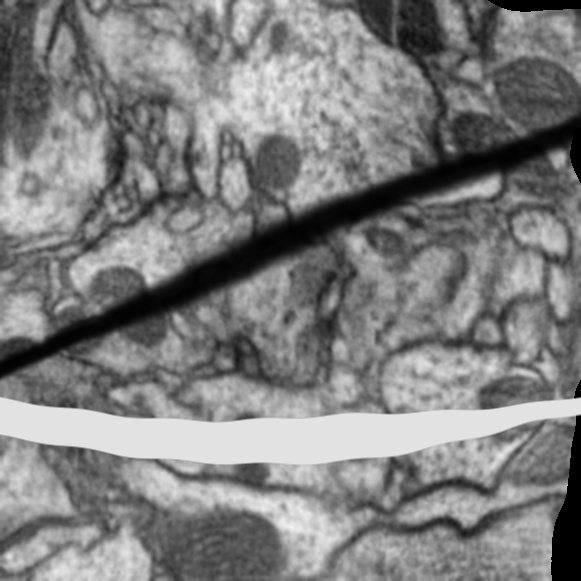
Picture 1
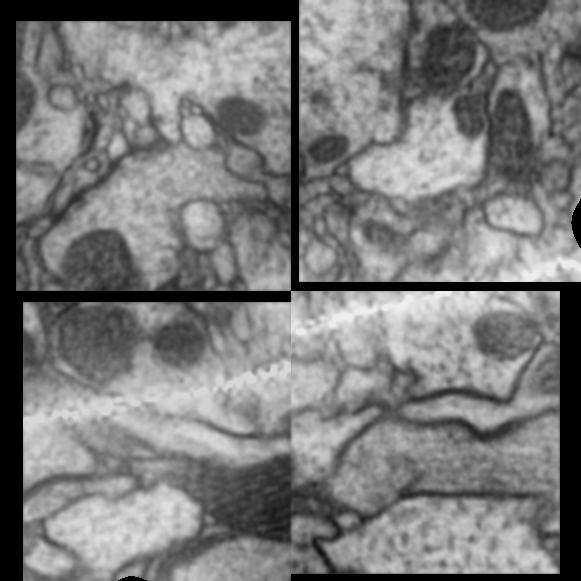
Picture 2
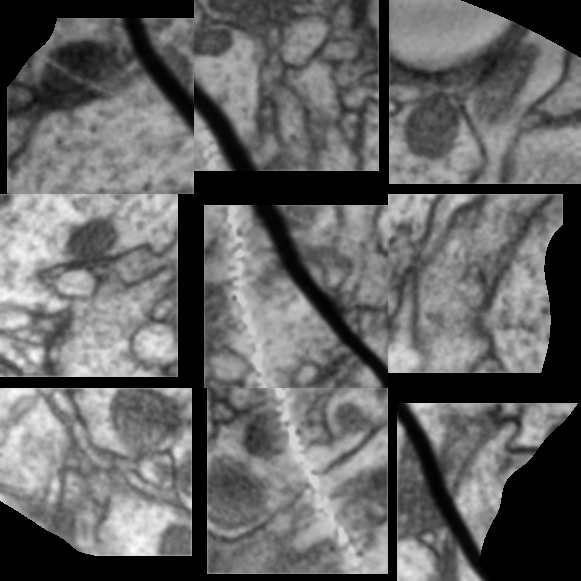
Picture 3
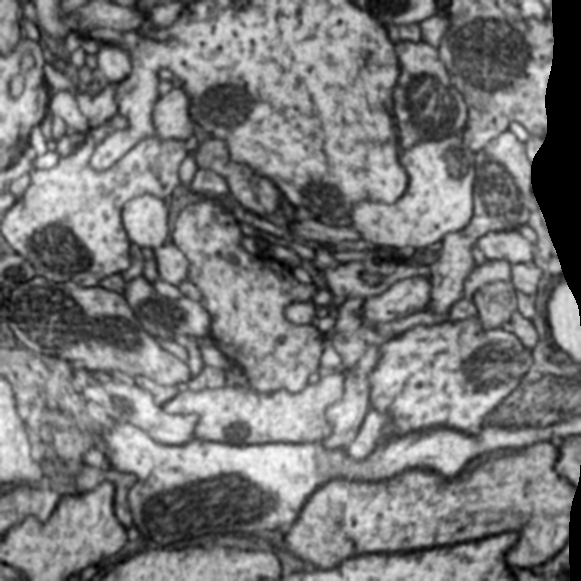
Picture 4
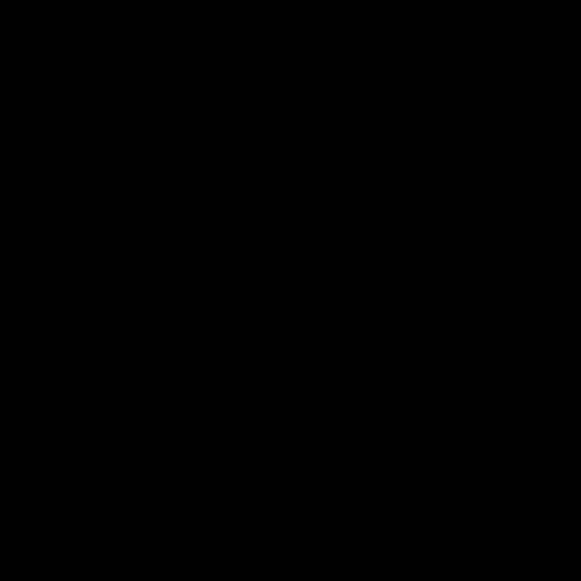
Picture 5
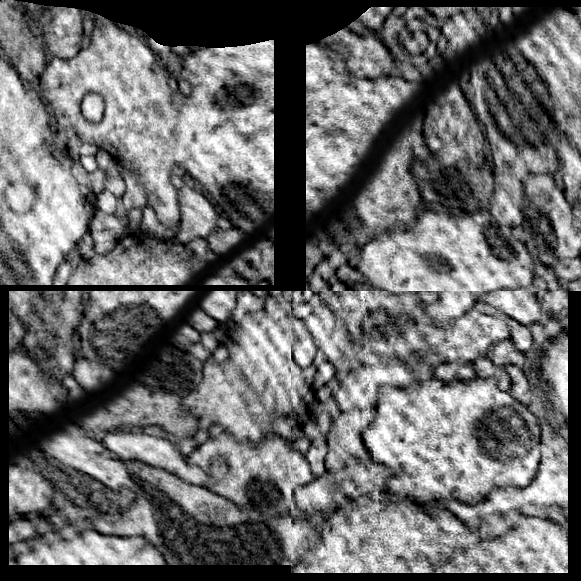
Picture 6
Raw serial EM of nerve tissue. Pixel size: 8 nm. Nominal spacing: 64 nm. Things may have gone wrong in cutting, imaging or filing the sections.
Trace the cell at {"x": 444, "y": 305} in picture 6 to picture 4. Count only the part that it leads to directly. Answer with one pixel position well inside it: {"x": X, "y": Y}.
{"x": 409, "y": 296}

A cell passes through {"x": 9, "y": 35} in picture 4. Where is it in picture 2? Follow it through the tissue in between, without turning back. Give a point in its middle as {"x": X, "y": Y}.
{"x": 50, "y": 62}

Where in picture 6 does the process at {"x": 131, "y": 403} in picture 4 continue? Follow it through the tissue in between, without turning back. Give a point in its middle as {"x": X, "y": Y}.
{"x": 156, "y": 452}

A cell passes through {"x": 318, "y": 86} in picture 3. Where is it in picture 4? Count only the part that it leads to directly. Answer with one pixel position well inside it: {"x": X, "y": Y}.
{"x": 500, "y": 269}

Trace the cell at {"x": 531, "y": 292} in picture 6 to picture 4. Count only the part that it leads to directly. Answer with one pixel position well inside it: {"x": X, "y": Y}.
{"x": 512, "y": 246}

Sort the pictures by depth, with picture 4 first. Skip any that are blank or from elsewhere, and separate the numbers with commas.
4, 1, 2, 3, 6

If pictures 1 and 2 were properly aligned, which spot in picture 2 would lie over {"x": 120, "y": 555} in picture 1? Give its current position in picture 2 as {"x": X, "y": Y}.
{"x": 159, "y": 505}

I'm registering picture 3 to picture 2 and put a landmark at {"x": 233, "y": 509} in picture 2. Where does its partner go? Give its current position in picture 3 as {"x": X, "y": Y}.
{"x": 430, "y": 510}

